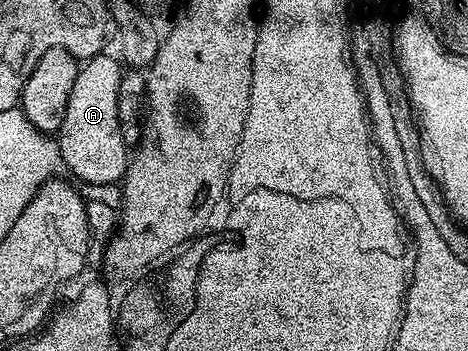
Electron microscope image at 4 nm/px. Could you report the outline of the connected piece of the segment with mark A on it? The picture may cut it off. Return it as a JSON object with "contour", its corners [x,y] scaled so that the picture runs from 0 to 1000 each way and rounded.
{"contour":[[[220,148],[201,165],[182,168],[167,191],[162,239],[154,239],[154,274],[145,274],[145,308],[137,308],[137,342],[128,353],[120,402],[132,470],[152,484],[175,524],[252,524],[269,504],[274,419],[259,385],[259,348],[252,339],[252,265],[265,208],[265,188],[235,148]]]}

